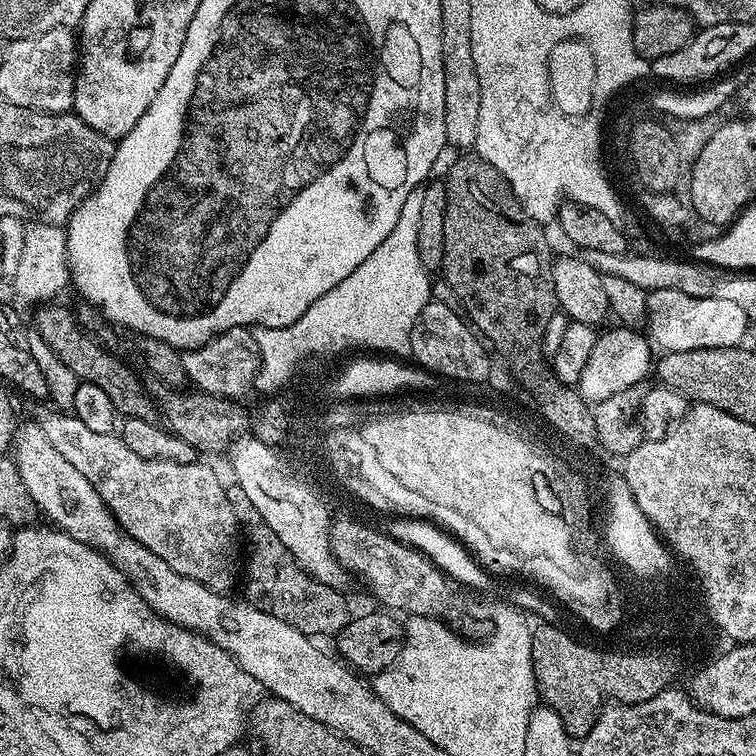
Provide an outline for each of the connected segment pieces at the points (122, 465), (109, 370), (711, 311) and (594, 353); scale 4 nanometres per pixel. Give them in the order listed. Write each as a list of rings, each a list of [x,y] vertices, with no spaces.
[[[45,404],[29,406],[31,423],[40,427],[42,434],[46,434],[46,439],[54,445],[54,450],[60,451],[62,458],[66,458],[66,462],[70,462],[86,478],[86,482],[94,486],[94,490],[98,492],[102,502],[106,502],[106,506],[120,523],[120,529],[127,536],[142,542],[146,550],[158,554],[158,558],[178,570],[178,574],[194,578],[194,582],[202,582],[202,586],[210,590],[228,594],[233,591],[235,584],[237,587],[238,565],[241,563],[240,548],[236,545],[238,518],[234,510],[230,510],[225,481],[222,482],[216,477],[214,469],[207,468],[203,462],[179,464],[141,458],[139,454],[134,454],[134,450],[126,447],[126,442],[122,442],[119,435],[112,432],[98,434],[90,430],[90,426],[86,426],[86,422],[79,420],[71,411],[57,410]]]
[[[48,302],[39,309],[41,312],[36,320],[35,335],[40,336],[42,342],[46,342],[46,346],[50,346],[50,350],[54,350],[54,354],[58,354],[66,366],[70,366],[70,370],[74,370],[80,381],[98,386],[98,390],[104,391],[121,417],[133,416],[155,421],[158,416],[156,402],[150,392],[144,389],[143,382],[114,353],[107,352],[96,341],[95,335],[81,328],[74,312],[68,308],[59,308],[58,305],[56,302]]]
[[[654,290],[647,293],[647,335],[657,349],[664,352],[738,348],[745,343],[750,321],[746,310],[722,298],[694,298],[682,290]]]
[[[628,326],[615,327],[597,335],[594,350],[590,350],[586,366],[582,366],[578,391],[581,398],[592,406],[602,403],[614,394],[625,392],[627,388],[643,385],[643,380],[650,376],[654,368],[654,348],[649,337],[644,334],[639,336],[636,330]]]

